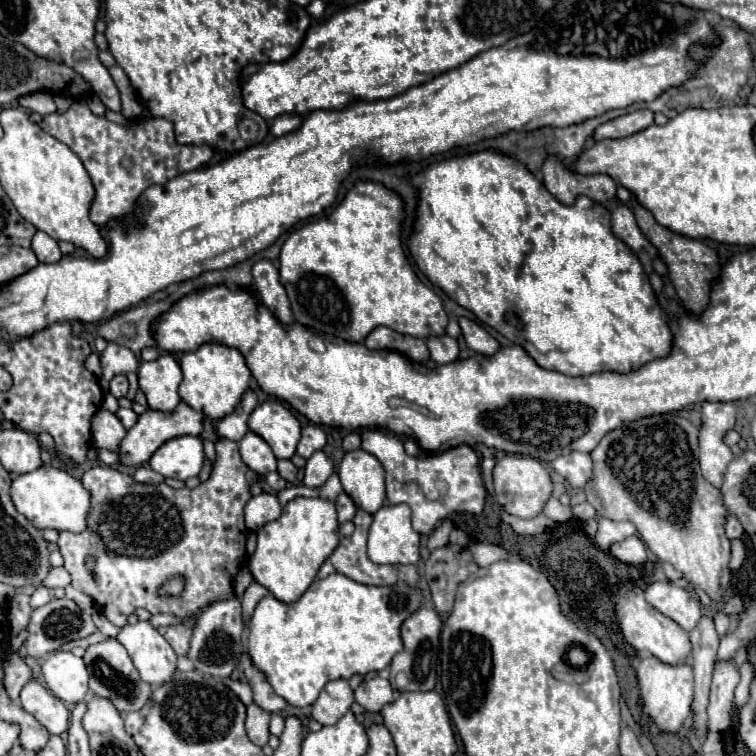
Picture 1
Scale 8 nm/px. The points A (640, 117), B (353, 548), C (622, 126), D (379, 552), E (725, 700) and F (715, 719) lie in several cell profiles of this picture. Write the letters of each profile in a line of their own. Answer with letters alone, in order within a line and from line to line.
A C
B
D
E F

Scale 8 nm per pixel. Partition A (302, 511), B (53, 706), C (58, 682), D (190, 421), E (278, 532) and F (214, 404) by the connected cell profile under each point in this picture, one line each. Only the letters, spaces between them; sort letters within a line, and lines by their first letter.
A E
B
C
D
F

